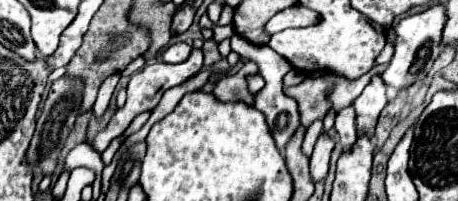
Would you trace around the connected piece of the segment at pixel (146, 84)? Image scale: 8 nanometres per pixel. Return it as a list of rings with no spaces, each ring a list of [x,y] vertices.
[[[194,49],[194,51],[190,53],[190,57],[188,57],[186,61],[182,61],[182,63],[178,63],[178,65],[170,65],[170,63],[164,63],[164,61],[156,61],[156,63],[152,63],[152,65],[146,65],[142,71],[136,71],[136,73],[132,75],[130,83],[128,83],[128,99],[126,99],[126,105],[124,105],[122,109],[118,109],[118,111],[114,113],[114,117],[110,119],[110,123],[106,125],[106,129],[100,131],[100,133],[94,137],[94,143],[92,143],[94,149],[102,153],[102,151],[110,145],[110,141],[112,141],[114,137],[118,137],[118,135],[122,135],[122,133],[126,131],[126,127],[130,125],[130,121],[132,121],[138,113],[142,113],[142,111],[152,111],[152,109],[158,105],[158,101],[160,101],[160,97],[162,97],[162,93],[164,93],[166,89],[170,89],[170,87],[174,87],[174,85],[180,85],[180,83],[184,83],[188,77],[196,75],[196,73],[202,69],[202,61],[204,61],[202,49]]]

